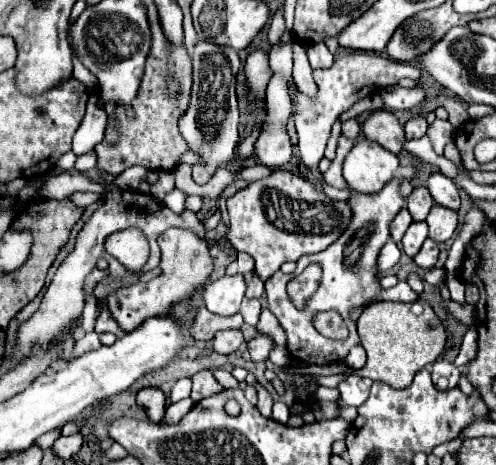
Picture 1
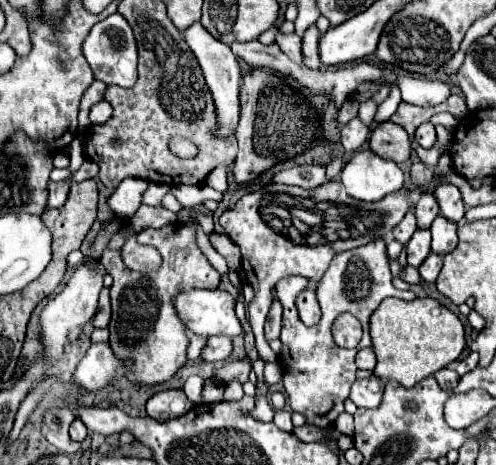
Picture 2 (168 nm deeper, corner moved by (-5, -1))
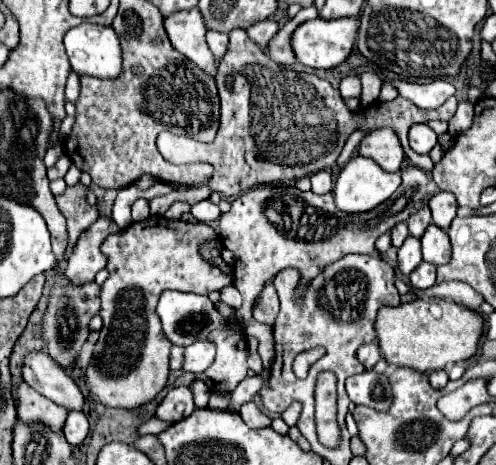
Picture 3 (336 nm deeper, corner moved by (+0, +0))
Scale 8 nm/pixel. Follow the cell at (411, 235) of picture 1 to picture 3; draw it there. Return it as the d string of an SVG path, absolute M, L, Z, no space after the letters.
M408 236L404 240L404 244L398 248L398 268L402 274L408 276L420 262L422 262L420 240L414 236Z

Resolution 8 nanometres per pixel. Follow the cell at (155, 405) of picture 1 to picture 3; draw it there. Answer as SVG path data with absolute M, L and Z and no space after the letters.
M186 386L172 388L156 408L156 418L164 422L178 422L194 412L192 392Z

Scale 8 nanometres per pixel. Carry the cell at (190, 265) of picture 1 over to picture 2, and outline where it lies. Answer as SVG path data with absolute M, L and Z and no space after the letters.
M171 223L161 229L145 229L137 235L137 241L143 245L151 245L161 253L163 261L159 271L133 275L123 265L121 251L105 249L105 253L101 255L101 263L113 277L113 315L109 323L109 345L117 359L133 361L133 365L129 367L133 383L141 387L153 387L169 381L187 363L185 351L189 339L185 329L181 329L181 321L177 321L171 309L171 297L175 297L179 291L217 289L221 283L221 275L195 245L195 227L191 225Z

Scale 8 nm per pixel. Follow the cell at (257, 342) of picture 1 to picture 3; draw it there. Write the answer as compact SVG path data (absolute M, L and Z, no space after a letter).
M268 282L262 288L262 292L254 304L254 318L258 322L270 324L270 328L272 328L272 324L276 322L276 316L278 316L278 296L276 296L274 286Z

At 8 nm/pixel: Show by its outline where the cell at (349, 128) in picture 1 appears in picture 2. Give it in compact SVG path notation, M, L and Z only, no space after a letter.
M373 99L363 101L363 103L361 103L361 107L359 107L359 117L361 117L361 119L365 119L365 121L367 121L367 125L371 125L371 123L373 123L373 115L375 115L375 111L377 111L377 105L375 105L375 101L373 101Z

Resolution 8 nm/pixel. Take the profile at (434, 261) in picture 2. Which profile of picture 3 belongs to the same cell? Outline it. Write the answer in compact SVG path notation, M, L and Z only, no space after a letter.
M422 262L412 274L410 274L410 284L418 290L426 290L430 286L434 286L436 282L436 266L434 264L426 264Z

